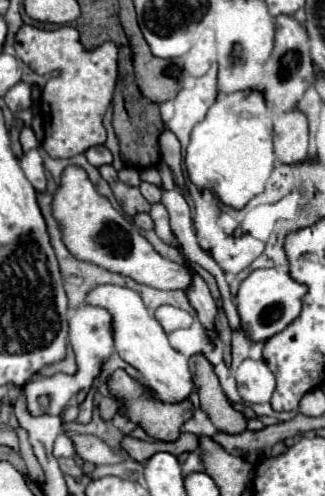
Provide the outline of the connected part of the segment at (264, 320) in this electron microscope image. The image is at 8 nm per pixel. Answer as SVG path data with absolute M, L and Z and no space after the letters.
M279 269L251 271L237 291L237 313L241 319L241 329L247 333L251 341L267 341L275 333L283 331L301 313L301 299L305 293L307 287L293 281L287 271Z

